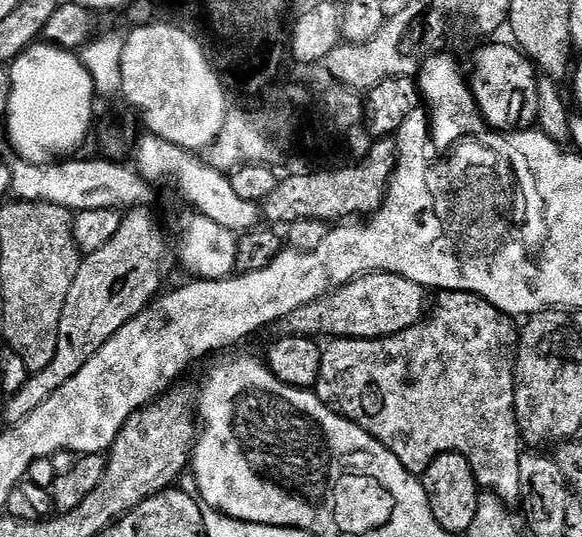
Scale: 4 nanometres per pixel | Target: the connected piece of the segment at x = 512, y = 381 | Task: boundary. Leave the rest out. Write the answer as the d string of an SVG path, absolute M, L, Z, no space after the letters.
M443 291L436 296L437 304L432 304L427 317L416 323L411 329L403 329L399 333L387 336L386 339L342 339L334 338L324 344L321 353L321 369L317 378L315 393L324 401L331 410L338 415L348 416L349 407L353 407L351 418L358 423L363 430L371 437L375 437L413 475L420 475L439 457L448 451L457 451L471 465L475 473L478 484L486 492L500 497L500 499L510 505L520 504L521 486L519 485L519 469L521 468L521 456L523 454L523 440L521 430L517 428L517 414L515 413L515 389L517 388L517 376L515 374L515 364L517 362L517 341L519 338L518 328L513 328L514 320L510 316L504 315L501 311L496 311L486 299L478 295L472 295L466 291Z

